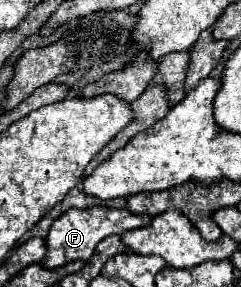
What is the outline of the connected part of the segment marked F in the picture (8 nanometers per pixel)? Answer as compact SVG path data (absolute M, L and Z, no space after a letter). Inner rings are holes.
M93 206L93 208L85 208L85 210L71 208L53 222L49 236L45 240L47 254L41 260L41 266L45 266L47 270L53 270L53 268L59 268L63 264L71 262L71 260L89 260L95 252L95 246L103 238L107 238L111 234L121 236L133 228L149 226L149 222L151 222L149 214L133 214L125 208L105 208L105 206Z

